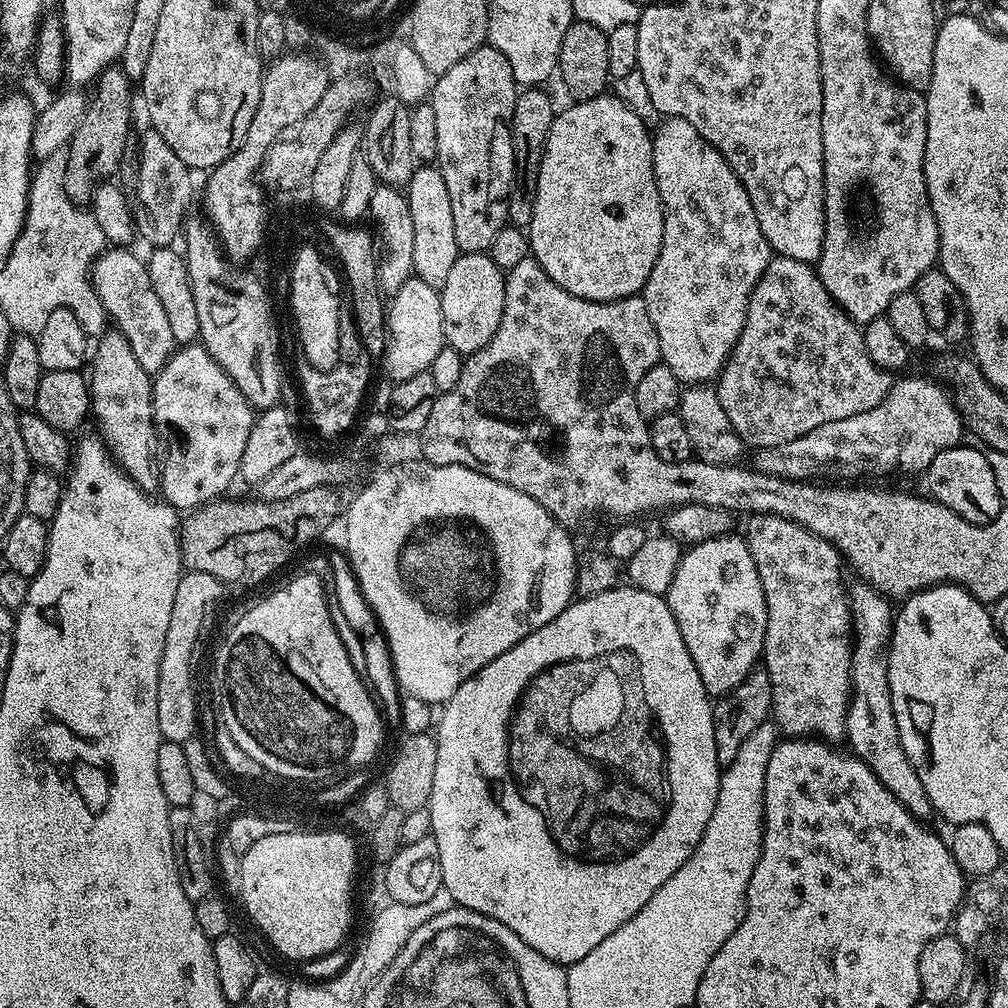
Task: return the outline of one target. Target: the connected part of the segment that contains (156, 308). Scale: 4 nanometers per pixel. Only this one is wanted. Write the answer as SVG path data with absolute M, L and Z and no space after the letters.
M112 246L100 253L92 266L92 285L102 302L107 319L114 323L115 331L120 332L130 342L134 358L138 358L142 370L155 374L166 366L178 345L174 333L170 331L170 321L166 318L162 301L150 282L147 263L140 260L127 247Z

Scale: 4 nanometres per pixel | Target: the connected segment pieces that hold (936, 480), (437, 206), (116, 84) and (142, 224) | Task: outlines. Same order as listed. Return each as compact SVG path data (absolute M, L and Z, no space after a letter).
M964 447L942 450L942 454L938 454L934 462L930 462L926 470L929 488L927 491L931 499L954 510L954 514L958 514L966 522L989 524L994 518L998 518L1002 507L998 482L994 482L994 470L990 470L990 462L986 462L983 451L979 447L976 447L977 449Z
M420 166L406 186L406 195L410 202L410 215L414 222L414 275L426 286L439 290L446 282L454 262L462 255L458 238L454 238L454 210L450 207L450 190L446 190L446 178L442 178L439 167Z
M120 66L105 68L96 77L94 87L86 114L82 122L78 122L78 130L74 130L74 138L67 147L66 194L70 202L81 206L91 205L98 185L115 177L112 175L123 162L124 151L128 148L128 127L132 124L133 85Z
M155 130L147 131L140 136L140 173L136 176L134 219L141 241L144 239L148 246L166 248L173 243L172 239L175 236L177 239L181 235L184 221L189 215L188 207L192 204L193 173L182 162L182 158L178 158L178 154L174 154L174 150L170 150L170 146L166 146L166 138L162 138L162 134L158 134Z

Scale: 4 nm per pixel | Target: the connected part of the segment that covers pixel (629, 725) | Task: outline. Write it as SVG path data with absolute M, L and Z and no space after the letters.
M615 586L606 589L604 593L597 596L573 599L568 608L562 610L562 614L558 614L558 618L554 618L546 626L534 630L526 638L522 638L522 642L518 642L510 650L506 650L506 654L498 654L498 658L494 658L494 662L482 666L482 670L478 670L473 676L466 678L466 682L462 682L462 686L458 686L458 690L454 690L452 697L444 701L442 705L444 713L441 716L439 713L438 727L434 732L437 744L437 765L434 771L433 792L429 796L426 807L432 819L432 837L438 842L438 858L444 879L442 886L446 890L450 890L453 905L468 908L486 918L494 918L498 922L502 922L502 926L514 930L514 934L518 934L518 938L522 938L522 942L526 942L526 946L538 950L538 954L550 958L555 964L561 966L567 966L586 958L586 954L590 954L590 950L594 950L594 946L598 946L598 942L602 942L602 938L610 938L610 934L614 934L614 930L618 930L618 926L622 926L622 922L630 922L630 918L634 918L634 914L638 914L638 910L642 910L642 906L646 906L646 902L650 902L650 898L654 898L654 894L662 886L662 882L666 882L666 878L670 878L674 874L674 870L678 870L678 866L682 866L682 862L686 862L690 858L690 854L694 854L694 850L706 830L706 822L710 822L710 814L714 814L714 806L718 802L718 786L720 785L722 766L716 757L714 718L712 717L713 701L709 697L706 686L702 686L698 666L694 666L694 658L690 658L690 650L686 650L686 642L682 642L678 622L668 608L667 599L663 595L647 593L646 590L640 590L633 586L625 587Z

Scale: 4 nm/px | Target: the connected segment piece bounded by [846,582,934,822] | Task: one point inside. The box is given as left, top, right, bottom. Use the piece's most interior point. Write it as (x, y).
(871, 730)

